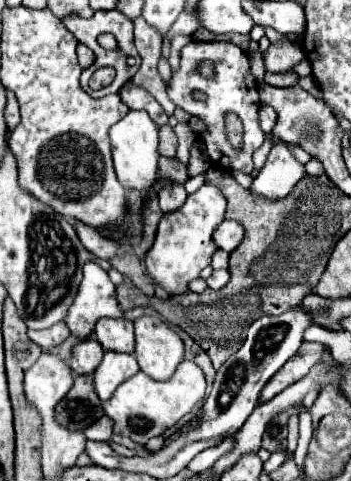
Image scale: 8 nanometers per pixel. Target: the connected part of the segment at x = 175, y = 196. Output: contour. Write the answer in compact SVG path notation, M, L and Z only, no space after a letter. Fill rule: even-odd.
M166 183L164 189L160 191L158 199L160 199L160 207L162 207L162 213L168 215L172 213L174 209L180 209L186 201L186 191L184 191L184 185L178 185L178 183Z

